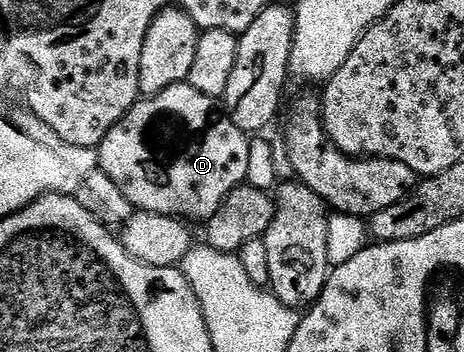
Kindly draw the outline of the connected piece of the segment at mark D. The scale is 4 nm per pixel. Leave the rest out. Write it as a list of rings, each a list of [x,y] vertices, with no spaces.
[[[185,81],[178,85],[170,85],[170,89],[162,89],[162,93],[157,95],[137,99],[126,113],[126,117],[122,117],[122,121],[118,121],[118,125],[114,125],[114,129],[110,129],[110,133],[106,133],[106,137],[101,141],[98,148],[98,167],[110,177],[110,181],[114,181],[114,185],[118,185],[118,189],[122,189],[122,193],[131,201],[136,211],[172,215],[185,221],[193,221],[192,219],[207,221],[214,217],[214,213],[218,213],[218,205],[222,205],[225,197],[247,180],[246,169],[250,166],[251,148],[249,132],[238,129],[238,125],[234,125],[234,121],[230,121],[227,114],[218,106],[217,100],[206,97],[206,93],[198,93],[198,89],[194,89]]]

